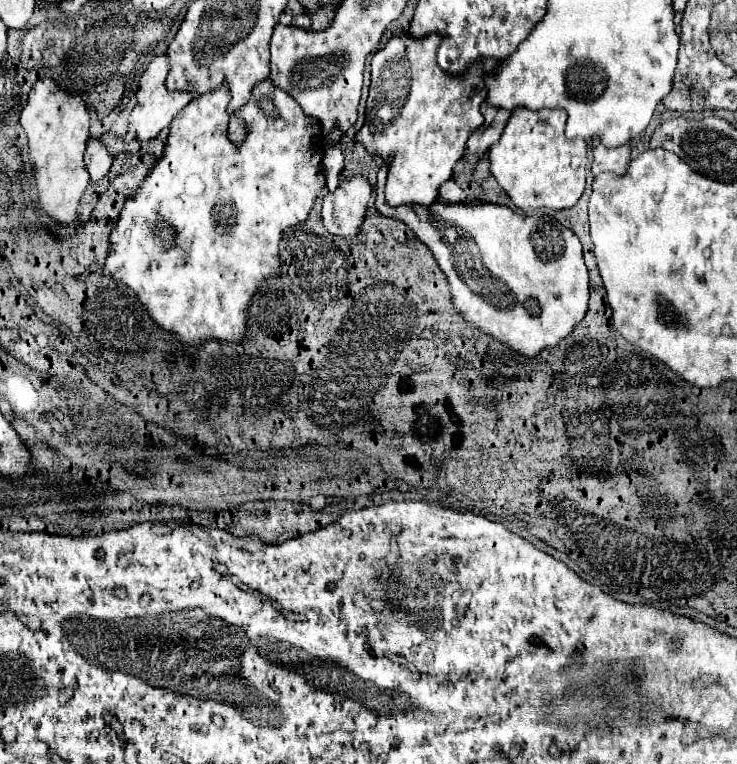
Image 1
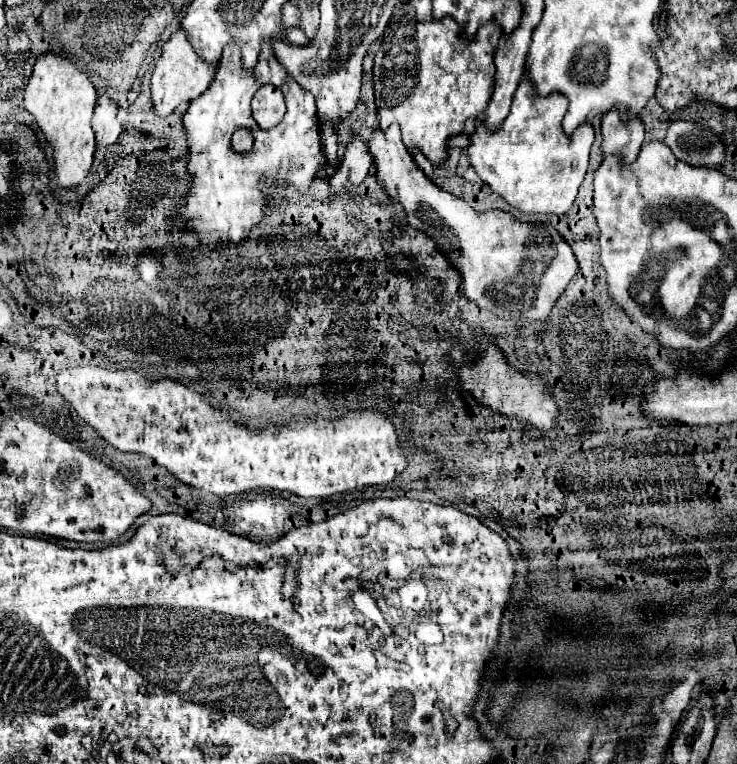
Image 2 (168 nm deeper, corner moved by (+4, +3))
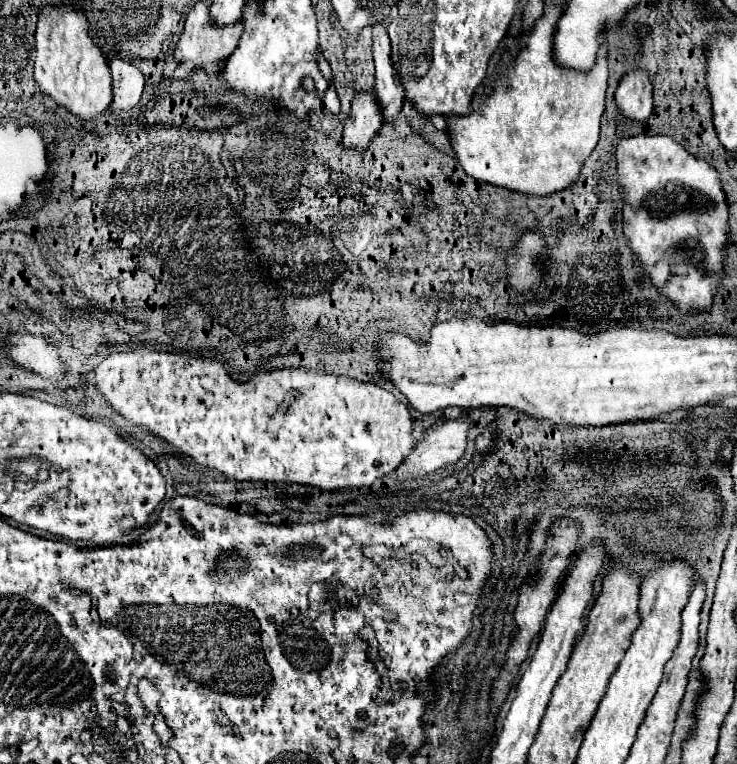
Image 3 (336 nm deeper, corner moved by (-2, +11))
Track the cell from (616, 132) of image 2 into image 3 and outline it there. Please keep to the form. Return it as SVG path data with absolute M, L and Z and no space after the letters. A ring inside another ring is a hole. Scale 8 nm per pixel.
M637 68L623 76L615 92L619 114L633 122L645 122L653 112L653 86L649 76Z

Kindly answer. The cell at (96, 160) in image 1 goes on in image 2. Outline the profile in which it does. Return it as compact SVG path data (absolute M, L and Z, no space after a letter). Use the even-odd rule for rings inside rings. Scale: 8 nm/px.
M107 94L99 98L97 108L95 108L95 116L93 116L93 128L97 134L99 148L115 144L119 134L123 132L119 120L117 120L117 112L119 112L119 106L115 100L111 100Z

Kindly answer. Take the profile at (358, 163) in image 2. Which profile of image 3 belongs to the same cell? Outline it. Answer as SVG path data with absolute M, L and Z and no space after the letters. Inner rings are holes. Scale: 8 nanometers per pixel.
M357 94L353 98L351 114L345 122L343 144L357 152L365 152L383 124L379 106L373 94Z

